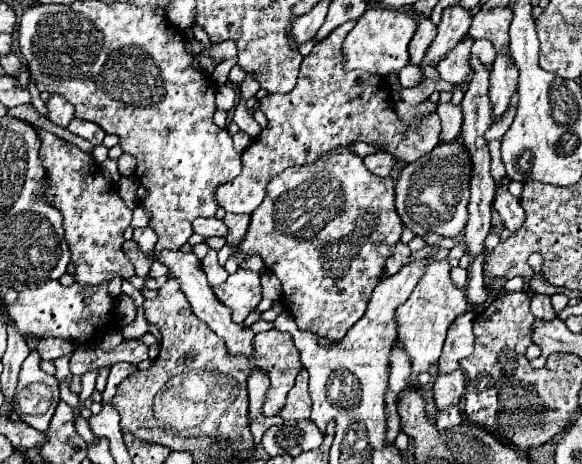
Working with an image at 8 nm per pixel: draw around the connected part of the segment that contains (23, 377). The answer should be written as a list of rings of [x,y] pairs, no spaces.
[[[33,349],[33,351],[29,353],[29,357],[23,361],[23,367],[21,367],[21,371],[19,371],[17,391],[21,391],[23,387],[27,387],[27,385],[31,385],[31,383],[47,383],[47,385],[51,387],[51,391],[53,391],[53,399],[57,401],[57,379],[55,379],[53,375],[43,373],[41,367],[39,367],[39,363],[41,363],[41,355]]]

